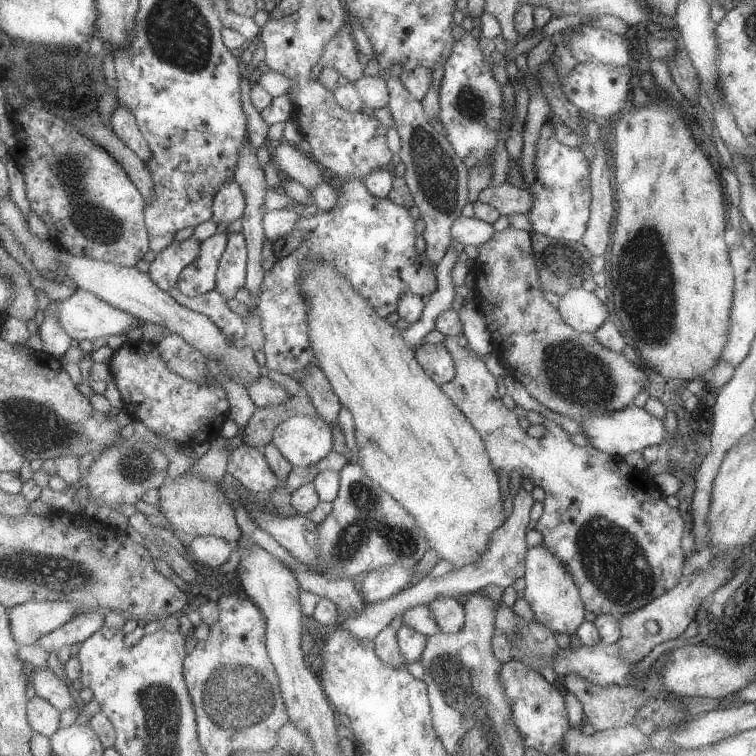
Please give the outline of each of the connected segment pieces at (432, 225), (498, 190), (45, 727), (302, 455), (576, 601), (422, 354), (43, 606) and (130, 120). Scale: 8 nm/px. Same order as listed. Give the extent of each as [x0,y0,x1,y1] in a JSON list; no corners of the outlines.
[[382,71,470,266],[480,183,531,215],[28,695,61,737],[272,416,335,467],[522,544,585,634],[415,343,455,386],[9,600,79,646],[110,106,154,163]]

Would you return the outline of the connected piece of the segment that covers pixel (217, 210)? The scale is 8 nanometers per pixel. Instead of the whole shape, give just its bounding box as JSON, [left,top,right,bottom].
[213,180,245,224]

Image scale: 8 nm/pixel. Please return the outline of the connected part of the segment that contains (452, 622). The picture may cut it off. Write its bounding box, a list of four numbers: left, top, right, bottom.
[427,596,467,634]

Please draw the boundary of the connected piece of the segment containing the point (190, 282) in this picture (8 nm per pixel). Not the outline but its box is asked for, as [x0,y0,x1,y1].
[179,231,228,298]

